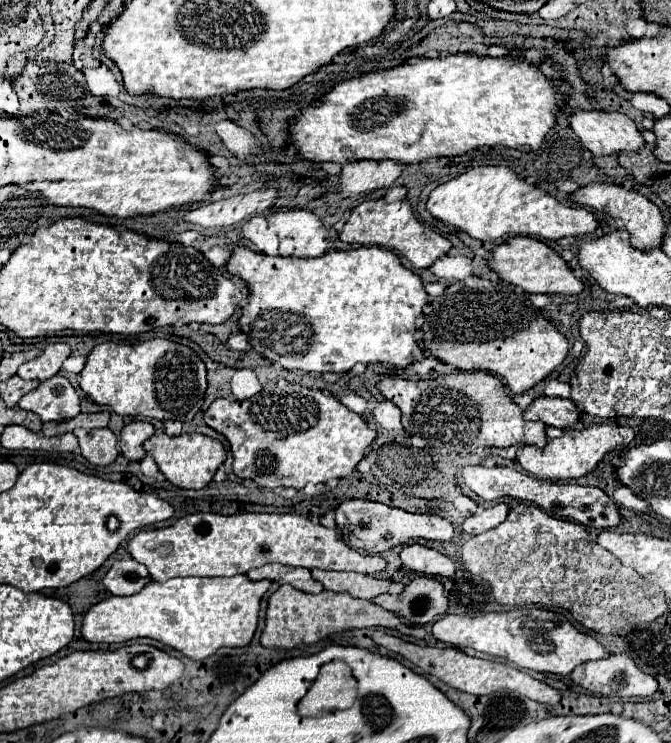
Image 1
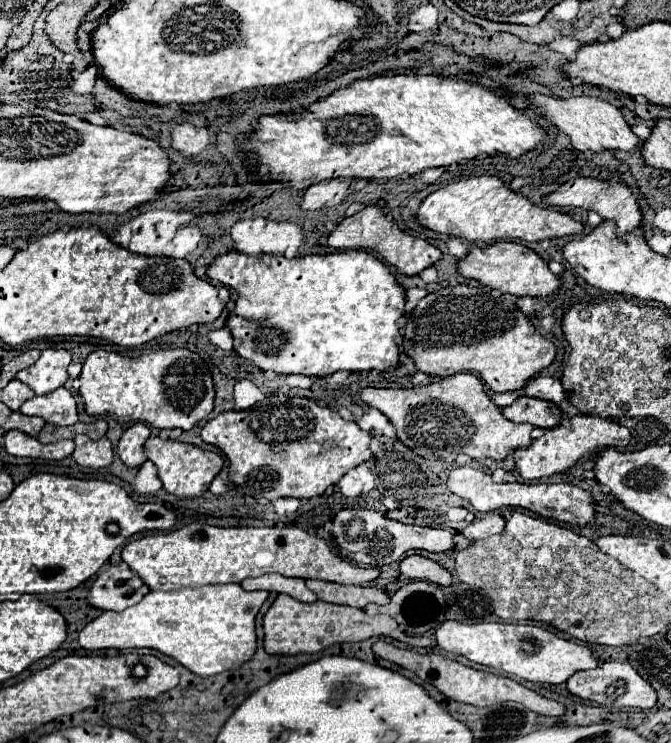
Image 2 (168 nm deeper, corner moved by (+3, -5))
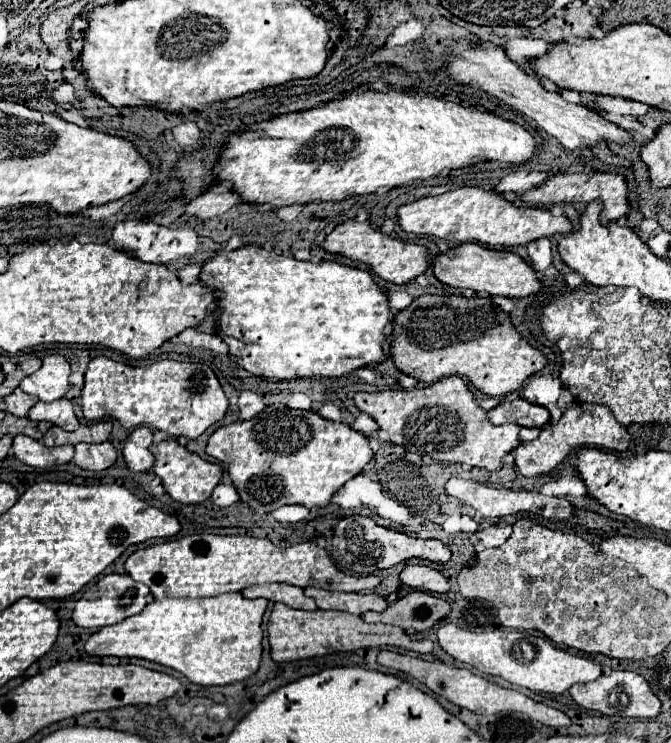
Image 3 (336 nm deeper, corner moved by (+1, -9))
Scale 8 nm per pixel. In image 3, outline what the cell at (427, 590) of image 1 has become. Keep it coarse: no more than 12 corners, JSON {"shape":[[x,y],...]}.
{"shape":[[414,590],[384,612],[366,612],[366,622],[396,624],[426,632],[450,614],[450,604]]}

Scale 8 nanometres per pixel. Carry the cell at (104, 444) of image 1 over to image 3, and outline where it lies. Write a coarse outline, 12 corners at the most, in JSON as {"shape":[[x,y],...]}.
{"shape":[[110,442],[76,444],[82,470],[106,470],[116,462]]}

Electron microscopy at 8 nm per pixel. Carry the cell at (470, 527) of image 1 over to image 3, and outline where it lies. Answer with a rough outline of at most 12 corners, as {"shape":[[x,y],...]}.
{"shape":[[488,526],[470,536],[476,548],[502,546],[512,526]]}

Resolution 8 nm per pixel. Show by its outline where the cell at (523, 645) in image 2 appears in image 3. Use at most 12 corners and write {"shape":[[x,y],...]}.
{"shape":[[438,630],[458,662],[534,692],[562,694],[602,668],[546,638]]}

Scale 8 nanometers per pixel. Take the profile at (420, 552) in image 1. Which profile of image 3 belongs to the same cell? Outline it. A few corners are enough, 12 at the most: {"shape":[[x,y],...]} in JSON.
{"shape":[[410,564],[400,572],[402,584],[446,594],[448,580],[422,564]]}

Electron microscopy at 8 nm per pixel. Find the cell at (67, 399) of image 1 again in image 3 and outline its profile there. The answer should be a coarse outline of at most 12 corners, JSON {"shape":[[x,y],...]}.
{"shape":[[68,398],[38,402],[30,420],[48,420],[68,432],[78,418]]}

